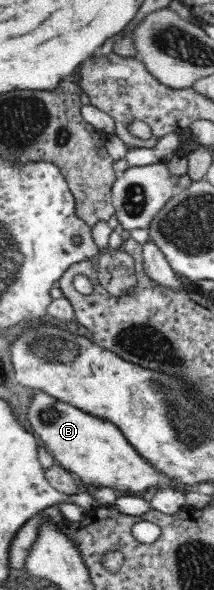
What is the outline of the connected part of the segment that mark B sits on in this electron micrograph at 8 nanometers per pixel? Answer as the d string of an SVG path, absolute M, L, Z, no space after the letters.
M44 391L37 392L27 416L32 426L30 430L46 442L46 449L66 470L78 474L86 484L94 484L96 488L108 486L113 490L134 493L159 490L164 486L160 469L136 451L114 422L84 412Z

